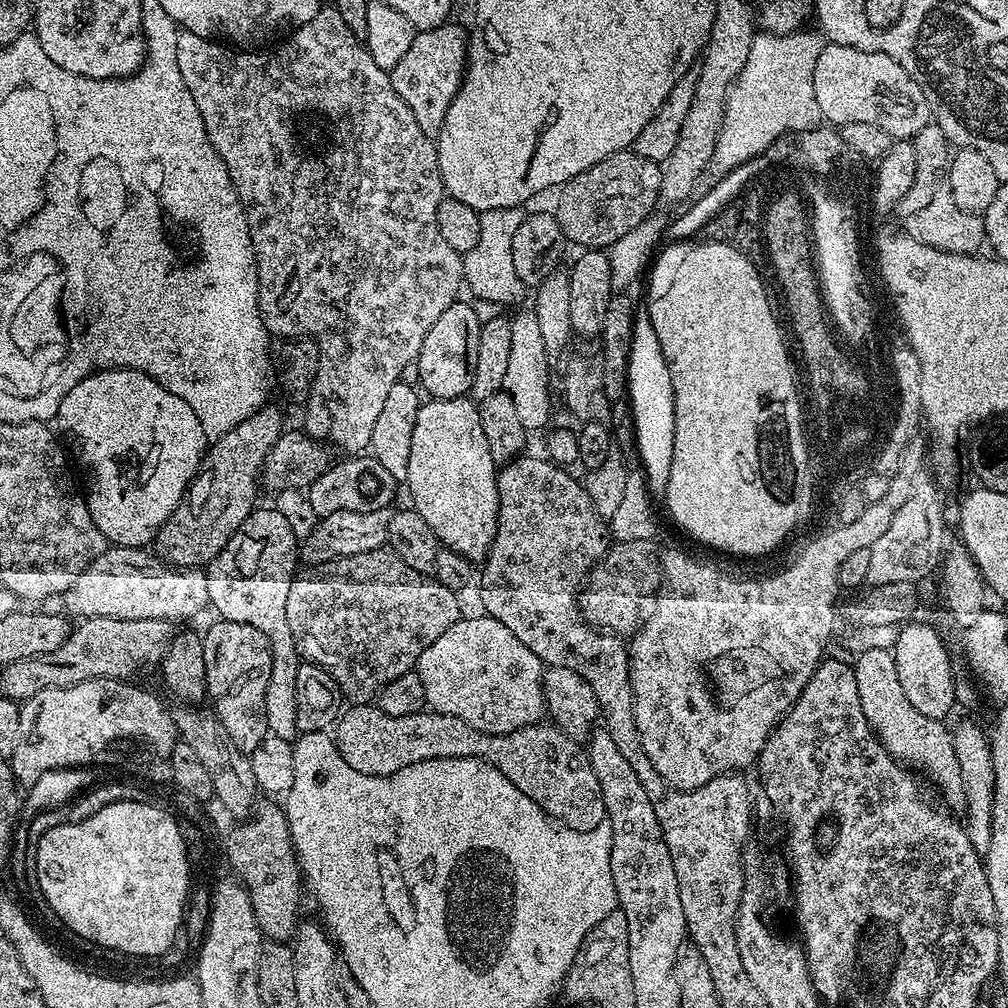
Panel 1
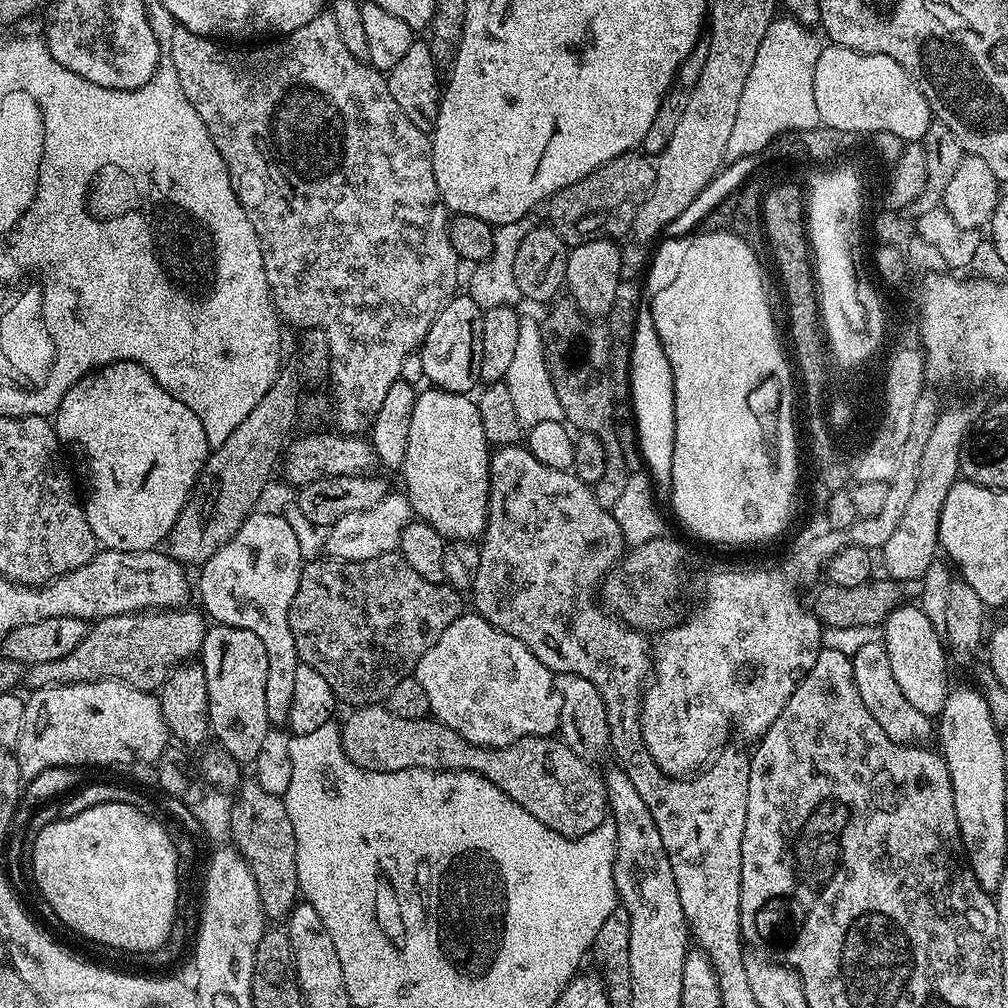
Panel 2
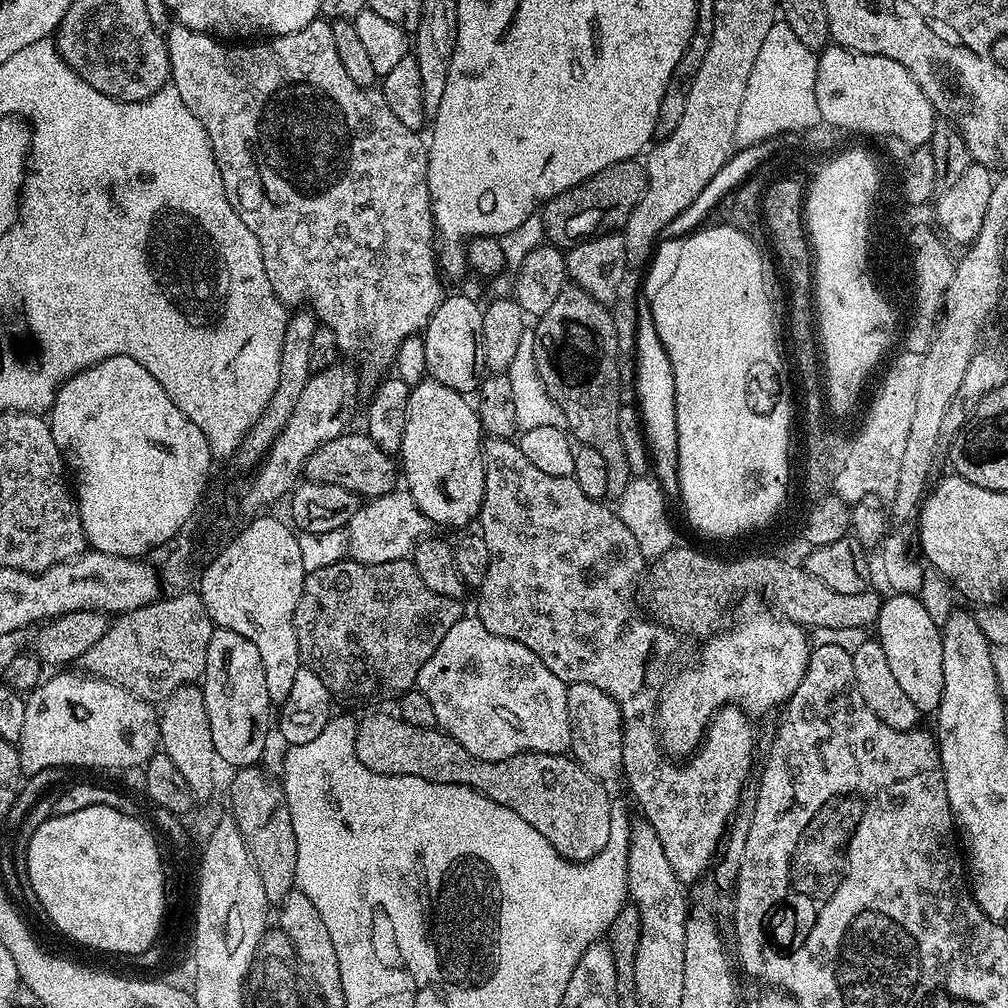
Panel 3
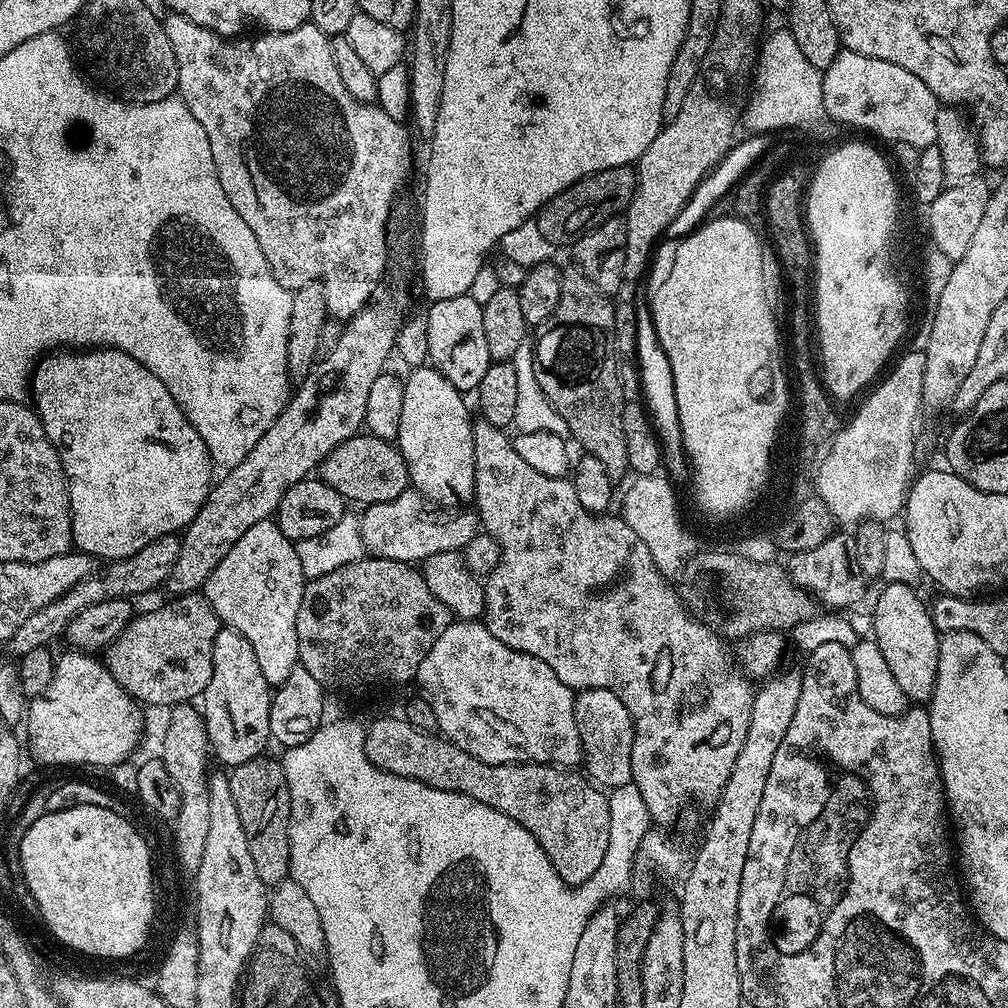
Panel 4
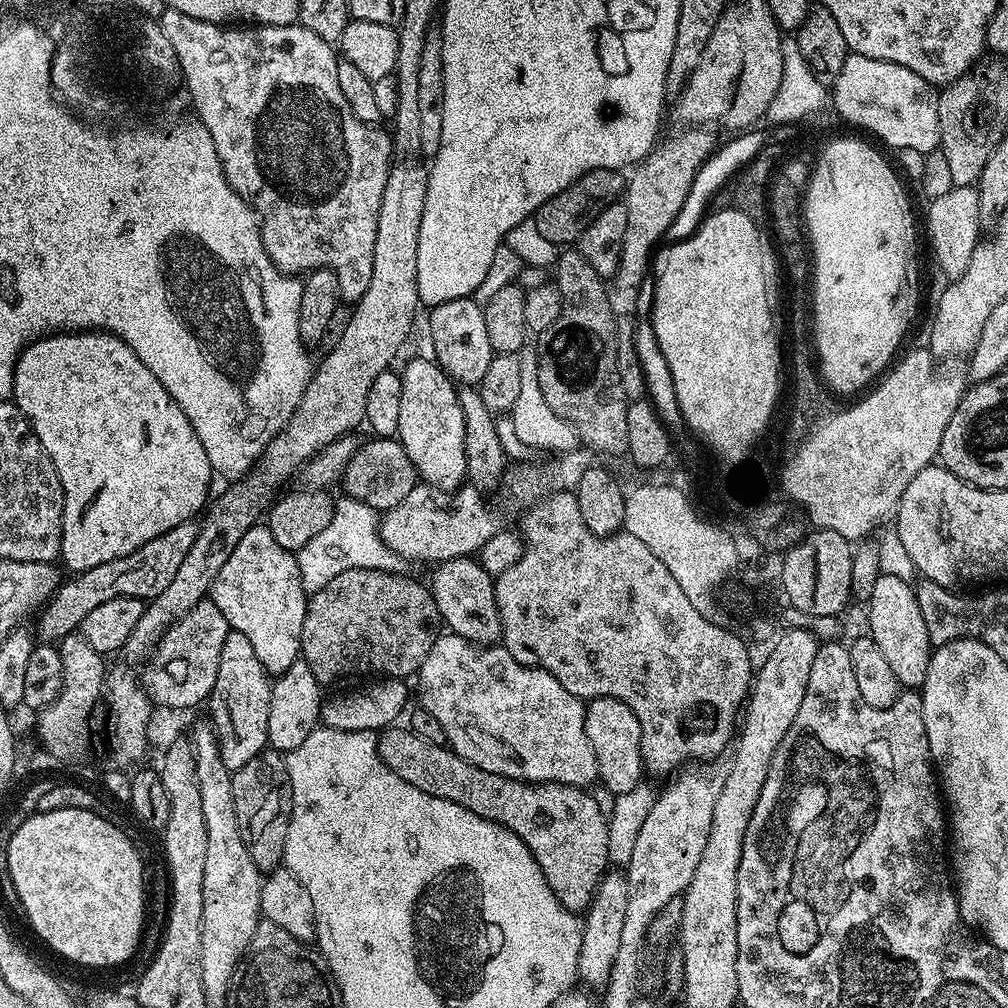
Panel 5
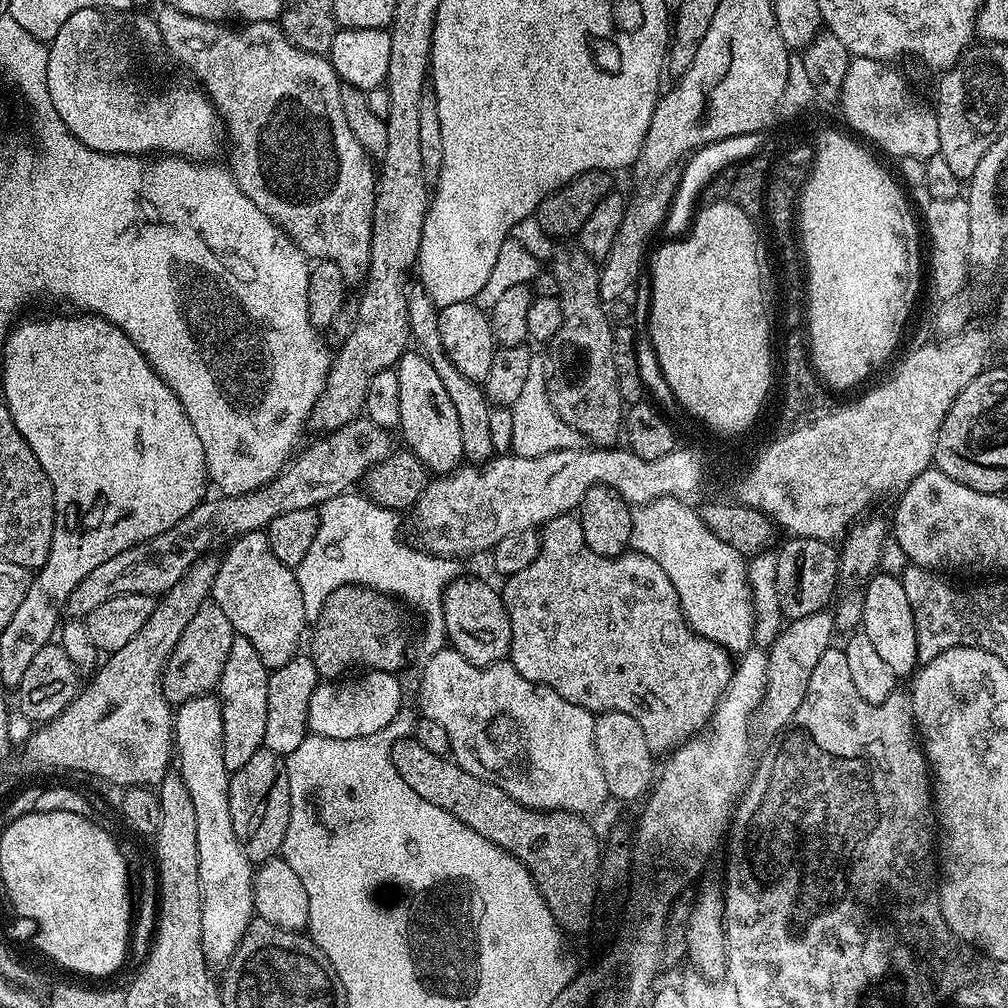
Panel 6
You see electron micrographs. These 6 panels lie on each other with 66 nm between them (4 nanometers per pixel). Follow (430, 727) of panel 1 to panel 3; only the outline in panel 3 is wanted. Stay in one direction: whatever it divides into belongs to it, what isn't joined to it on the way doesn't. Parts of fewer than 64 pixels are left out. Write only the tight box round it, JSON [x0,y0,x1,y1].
[354,712,613,862]

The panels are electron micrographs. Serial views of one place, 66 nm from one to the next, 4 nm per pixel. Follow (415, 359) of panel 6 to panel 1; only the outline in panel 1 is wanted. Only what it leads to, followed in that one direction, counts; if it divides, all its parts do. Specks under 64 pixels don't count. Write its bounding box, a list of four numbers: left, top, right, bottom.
[406,396,498,562]

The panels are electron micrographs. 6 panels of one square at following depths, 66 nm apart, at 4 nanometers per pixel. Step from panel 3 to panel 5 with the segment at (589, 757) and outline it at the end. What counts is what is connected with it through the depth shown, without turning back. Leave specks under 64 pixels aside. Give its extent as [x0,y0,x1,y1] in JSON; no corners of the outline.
[584,696,645,794]

